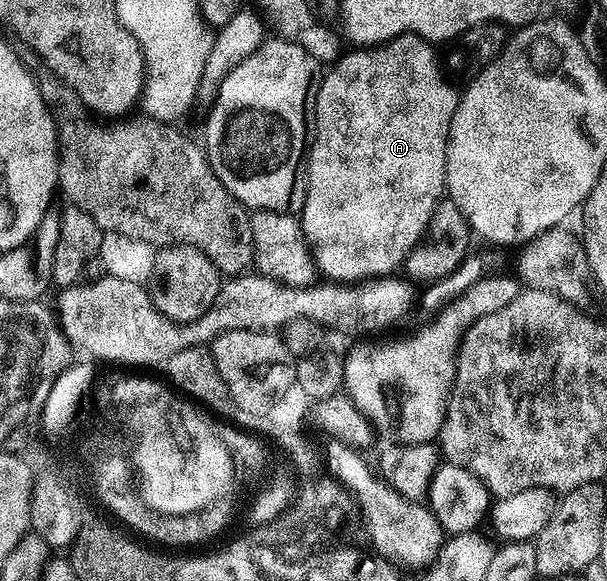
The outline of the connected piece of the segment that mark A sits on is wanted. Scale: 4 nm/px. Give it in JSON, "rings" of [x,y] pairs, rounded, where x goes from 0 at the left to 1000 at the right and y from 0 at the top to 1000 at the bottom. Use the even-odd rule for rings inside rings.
{"rings":[[[666,57],[651,67],[634,72],[633,77],[616,77],[613,81],[588,81],[580,88],[570,90],[567,95],[555,100],[540,114],[539,124],[529,134],[529,148],[526,150],[526,164],[519,177],[519,191],[516,193],[516,250],[509,256],[509,327],[502,337],[502,353],[496,358],[493,379],[496,396],[502,399],[502,417],[509,422],[509,430],[516,435],[516,448],[522,453],[522,461],[530,472],[535,470],[544,485],[549,487],[586,487],[591,484],[606,484],[610,477],[639,477],[652,472],[656,465],[666,458],[669,439],[687,422],[689,415],[699,406],[702,394],[707,391],[707,379],[713,373],[713,365],[720,361],[720,351],[735,337],[736,327],[733,322],[733,275],[736,274],[736,246],[740,244],[740,227],[743,225],[743,205],[750,198],[750,184],[756,184],[759,176],[759,160],[751,153],[743,141],[733,134],[733,126],[727,120],[727,112],[720,107],[720,91],[712,76],[697,69],[694,64],[685,64],[682,57]]]}

